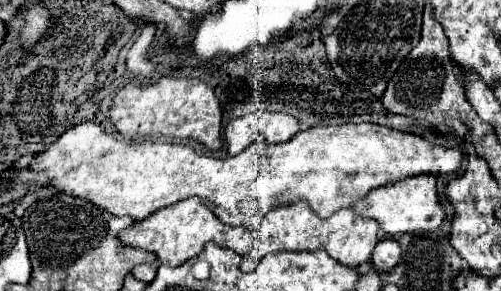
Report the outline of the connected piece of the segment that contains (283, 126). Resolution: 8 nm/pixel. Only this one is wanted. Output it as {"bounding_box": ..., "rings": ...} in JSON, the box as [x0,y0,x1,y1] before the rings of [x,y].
{"bounding_box":[224,111,300,155],"rings":[[[256,111],[252,115],[230,121],[224,129],[224,139],[226,139],[228,155],[238,155],[252,141],[256,141],[258,135],[262,135],[268,143],[282,143],[292,139],[298,131],[300,131],[300,123],[292,115]]]}

